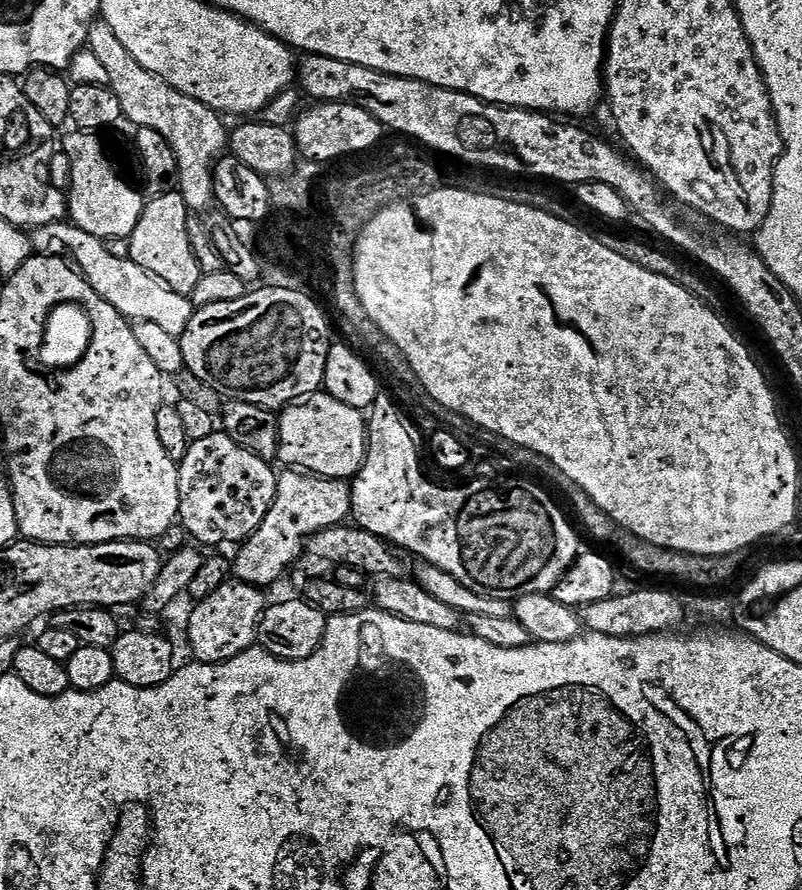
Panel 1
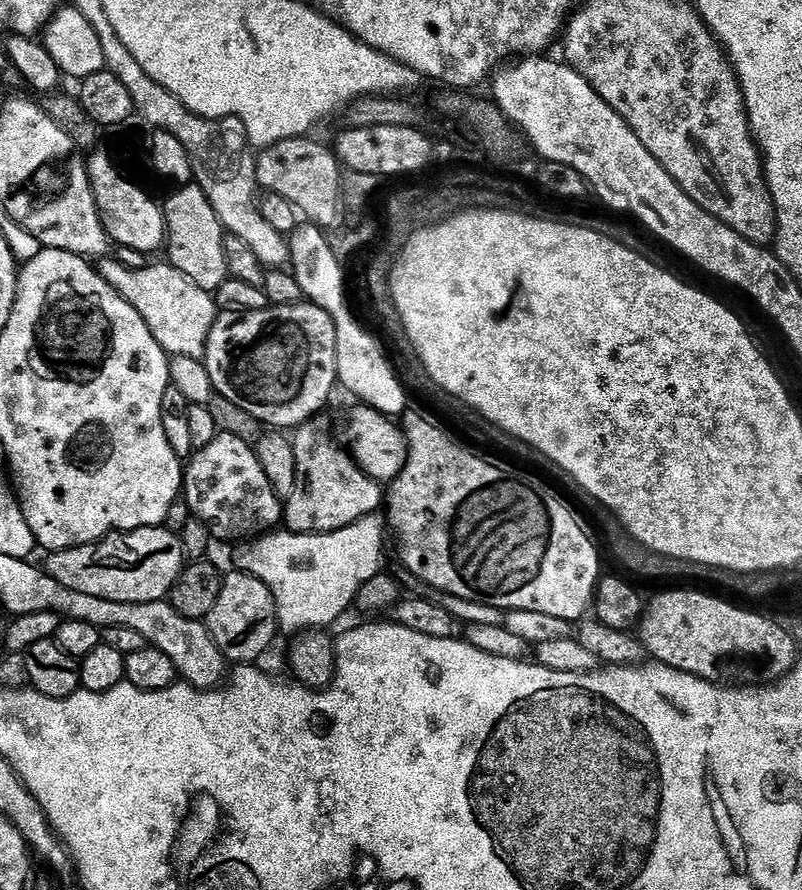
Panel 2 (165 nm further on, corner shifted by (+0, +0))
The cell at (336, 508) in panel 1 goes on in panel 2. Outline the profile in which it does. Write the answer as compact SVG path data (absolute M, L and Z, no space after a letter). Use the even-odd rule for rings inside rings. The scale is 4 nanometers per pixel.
M301 426L295 429L291 442L296 463L296 481L294 490L287 496L282 508L282 520L287 531L300 532L303 536L317 536L319 532L345 528L364 516L381 511L381 485L357 467L342 448L340 450L332 444L326 433L315 432L312 426Z

